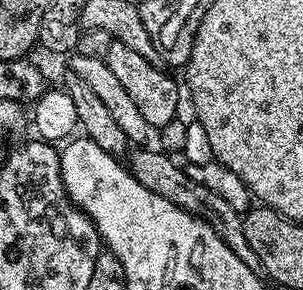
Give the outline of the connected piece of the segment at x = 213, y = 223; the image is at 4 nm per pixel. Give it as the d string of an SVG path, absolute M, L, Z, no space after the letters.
M135 146L130 149L129 171L137 178L137 182L141 182L141 186L145 186L153 194L161 194L161 198L173 202L178 208L184 208L189 214L200 216L218 234L221 242L225 242L225 246L229 246L229 250L233 250L233 254L237 254L237 258L245 262L245 266L258 269L259 259L257 254L253 254L245 238L245 226L241 213L233 210L233 206L229 206L229 202L223 201L218 194L213 194L213 190L201 186L201 182L193 182L193 178L189 178L189 174L182 167L178 168L171 161L174 159L167 152L156 151L154 152L151 146Z

